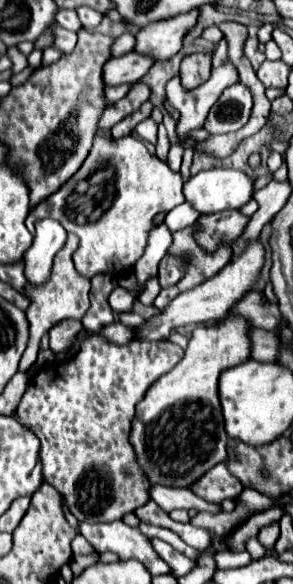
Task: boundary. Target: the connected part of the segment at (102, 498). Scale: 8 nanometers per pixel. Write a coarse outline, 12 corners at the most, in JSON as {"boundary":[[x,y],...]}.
{"boundary":[[89,336],[29,380],[19,422],[79,522],[149,500],[135,404],[169,340]]}

